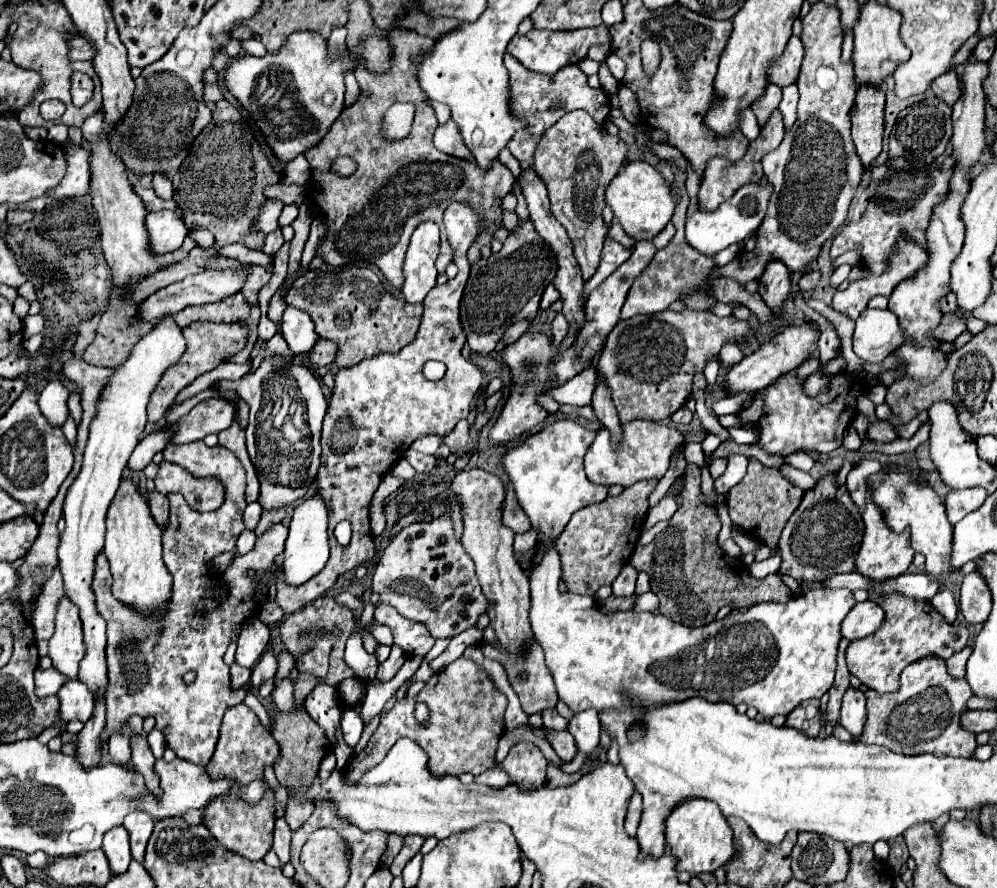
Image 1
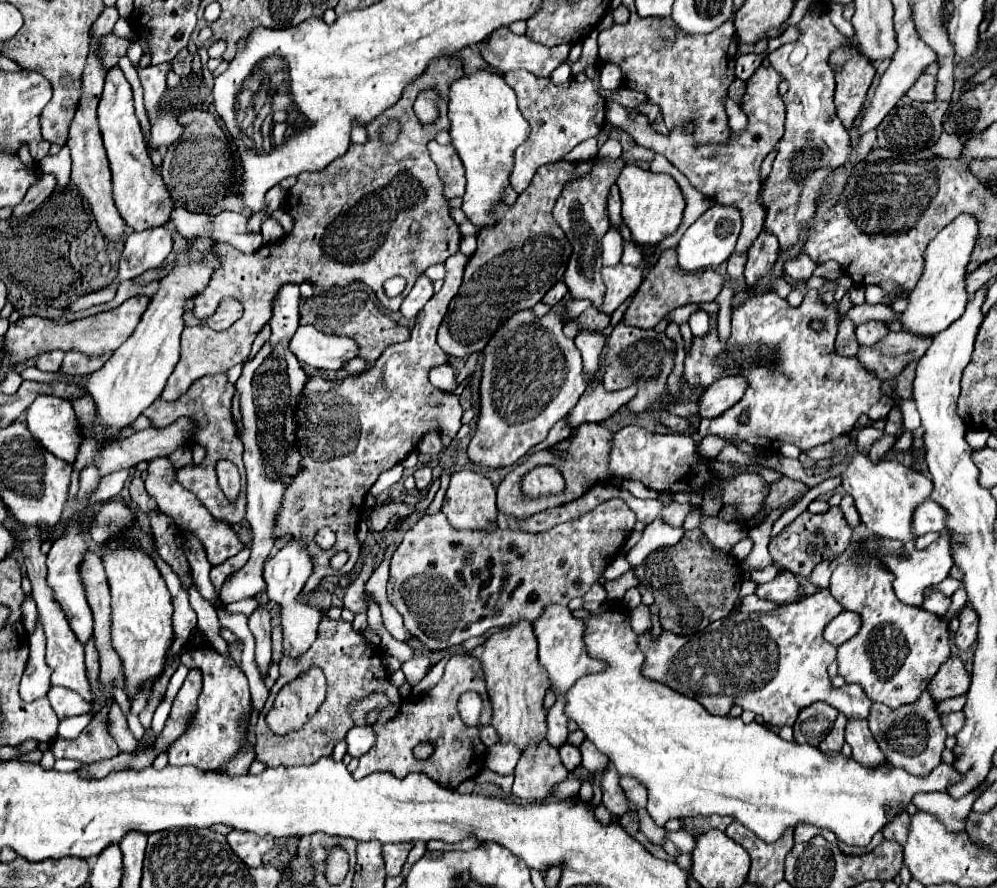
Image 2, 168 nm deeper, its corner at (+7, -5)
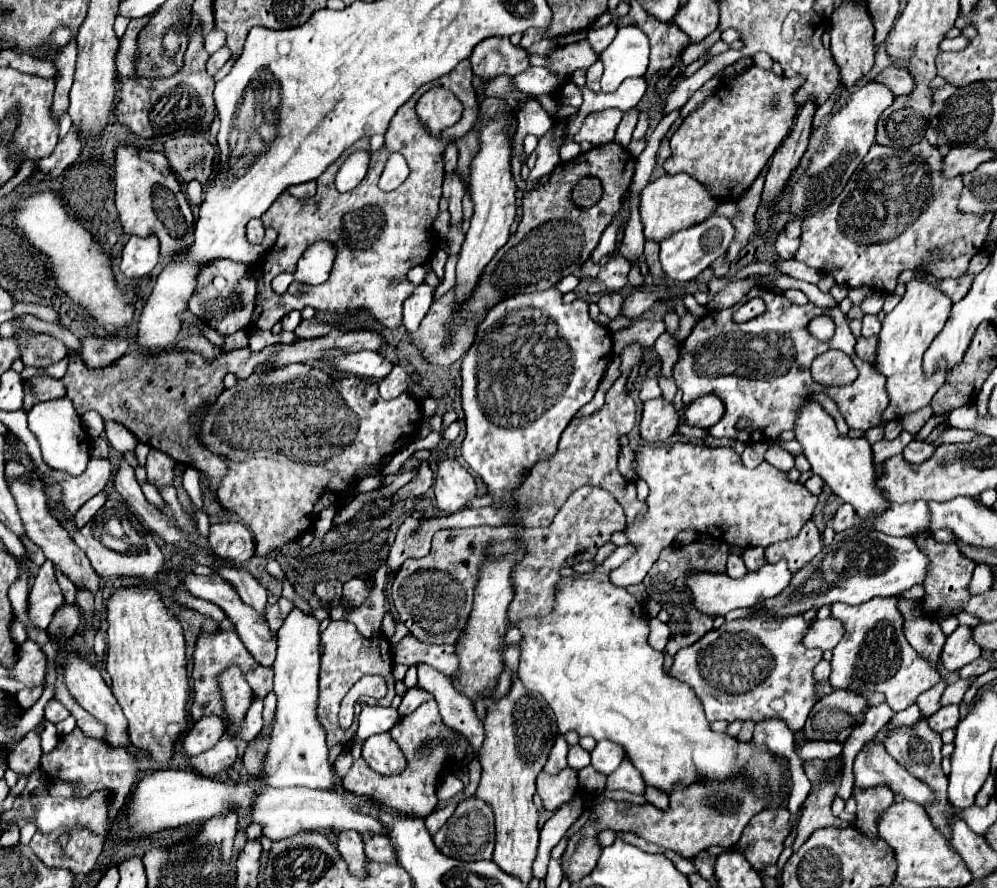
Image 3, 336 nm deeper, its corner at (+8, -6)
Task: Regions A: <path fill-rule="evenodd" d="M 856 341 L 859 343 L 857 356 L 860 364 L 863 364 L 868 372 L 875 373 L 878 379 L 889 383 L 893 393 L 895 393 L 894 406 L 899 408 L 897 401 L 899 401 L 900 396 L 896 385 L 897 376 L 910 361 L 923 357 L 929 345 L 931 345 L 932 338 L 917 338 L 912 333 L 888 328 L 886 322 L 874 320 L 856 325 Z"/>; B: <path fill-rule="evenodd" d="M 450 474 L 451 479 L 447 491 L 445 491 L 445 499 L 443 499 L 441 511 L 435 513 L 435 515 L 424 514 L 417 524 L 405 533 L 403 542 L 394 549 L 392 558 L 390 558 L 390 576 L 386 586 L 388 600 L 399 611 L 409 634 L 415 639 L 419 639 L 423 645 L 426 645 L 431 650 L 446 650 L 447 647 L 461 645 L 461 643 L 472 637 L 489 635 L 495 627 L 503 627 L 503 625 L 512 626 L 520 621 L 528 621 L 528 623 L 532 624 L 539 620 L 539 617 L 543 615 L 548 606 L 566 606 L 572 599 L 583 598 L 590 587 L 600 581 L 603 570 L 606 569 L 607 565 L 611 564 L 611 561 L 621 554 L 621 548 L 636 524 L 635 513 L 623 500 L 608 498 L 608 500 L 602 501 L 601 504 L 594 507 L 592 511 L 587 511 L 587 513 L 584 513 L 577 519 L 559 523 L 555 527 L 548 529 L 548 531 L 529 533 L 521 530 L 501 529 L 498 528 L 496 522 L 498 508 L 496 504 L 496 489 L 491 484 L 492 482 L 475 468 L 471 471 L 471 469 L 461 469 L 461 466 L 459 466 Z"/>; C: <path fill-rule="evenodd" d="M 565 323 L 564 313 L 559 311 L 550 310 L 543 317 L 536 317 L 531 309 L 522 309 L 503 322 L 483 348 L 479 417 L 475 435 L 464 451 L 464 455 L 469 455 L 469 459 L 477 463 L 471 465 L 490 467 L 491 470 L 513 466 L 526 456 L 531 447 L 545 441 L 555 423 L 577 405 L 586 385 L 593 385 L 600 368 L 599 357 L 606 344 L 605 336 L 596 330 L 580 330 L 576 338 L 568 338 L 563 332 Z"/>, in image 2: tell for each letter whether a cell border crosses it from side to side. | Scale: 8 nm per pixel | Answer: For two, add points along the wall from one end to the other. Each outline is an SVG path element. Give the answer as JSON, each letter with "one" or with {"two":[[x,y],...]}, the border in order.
{"A":{"two":[[892,330],[872,346],[859,346]]},"B":{"two":[[441,510],[448,522],[458,529],[497,528]]},"C":{"two":[[574,339],[575,346],[582,359],[586,384]]}}

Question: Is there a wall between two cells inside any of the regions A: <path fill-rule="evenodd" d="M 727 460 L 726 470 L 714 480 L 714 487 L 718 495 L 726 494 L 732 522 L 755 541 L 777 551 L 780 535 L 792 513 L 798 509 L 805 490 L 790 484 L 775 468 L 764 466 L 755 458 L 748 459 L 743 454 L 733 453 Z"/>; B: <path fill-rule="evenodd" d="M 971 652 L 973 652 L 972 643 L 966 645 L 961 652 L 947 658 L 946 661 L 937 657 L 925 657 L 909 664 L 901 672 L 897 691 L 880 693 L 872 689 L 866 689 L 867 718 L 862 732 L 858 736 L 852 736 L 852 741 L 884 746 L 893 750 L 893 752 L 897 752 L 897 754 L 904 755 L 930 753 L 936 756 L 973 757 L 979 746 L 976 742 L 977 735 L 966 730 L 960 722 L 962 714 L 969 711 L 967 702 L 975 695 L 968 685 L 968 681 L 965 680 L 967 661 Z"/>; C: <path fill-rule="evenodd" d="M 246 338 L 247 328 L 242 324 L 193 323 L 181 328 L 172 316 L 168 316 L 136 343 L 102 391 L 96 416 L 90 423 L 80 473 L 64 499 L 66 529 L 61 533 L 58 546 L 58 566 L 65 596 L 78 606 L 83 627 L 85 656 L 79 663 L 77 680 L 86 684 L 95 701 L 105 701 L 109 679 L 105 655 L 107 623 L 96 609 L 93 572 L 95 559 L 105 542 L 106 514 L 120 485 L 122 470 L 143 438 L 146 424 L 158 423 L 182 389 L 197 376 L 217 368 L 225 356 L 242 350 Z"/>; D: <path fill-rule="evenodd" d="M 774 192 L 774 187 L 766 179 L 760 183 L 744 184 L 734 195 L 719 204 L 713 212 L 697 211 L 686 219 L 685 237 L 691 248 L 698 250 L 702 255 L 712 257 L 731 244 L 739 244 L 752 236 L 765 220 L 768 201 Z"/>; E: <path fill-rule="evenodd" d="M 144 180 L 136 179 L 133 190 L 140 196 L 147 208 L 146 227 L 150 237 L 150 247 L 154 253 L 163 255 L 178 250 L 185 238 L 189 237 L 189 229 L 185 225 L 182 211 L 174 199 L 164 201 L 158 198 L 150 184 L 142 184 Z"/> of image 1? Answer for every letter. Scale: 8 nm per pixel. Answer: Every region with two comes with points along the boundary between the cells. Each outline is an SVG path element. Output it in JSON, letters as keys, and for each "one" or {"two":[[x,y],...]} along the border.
{"A":{"two":[[749,459],[744,475],[724,493]]},"B":{"two":[[946,661],[947,671],[953,677],[964,678]]},"C":{"two":[[181,328],[185,343],[183,351],[161,374],[153,388],[146,404],[147,422]]},"D":"one","E":{"two":[[148,212],[150,210],[169,208],[182,217]]}}

